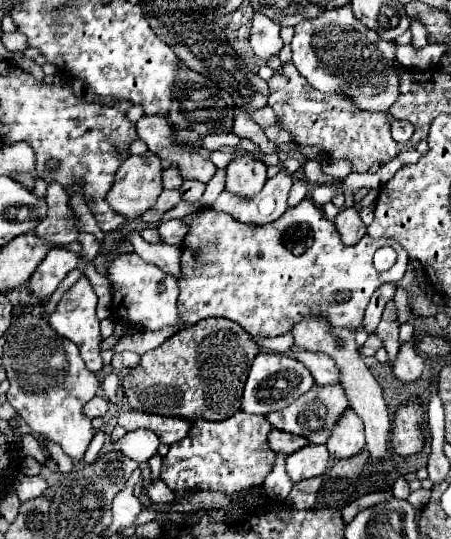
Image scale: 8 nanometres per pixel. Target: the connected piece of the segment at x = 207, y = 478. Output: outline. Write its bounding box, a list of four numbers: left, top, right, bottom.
[161,411,275,491]

